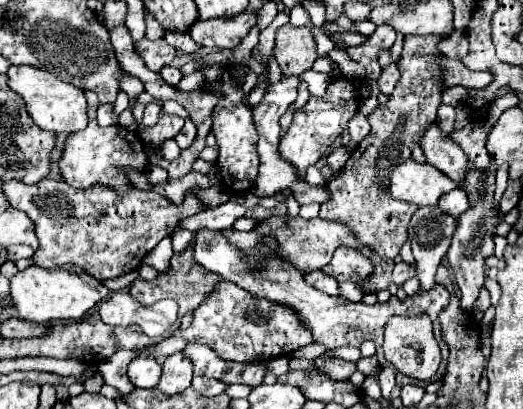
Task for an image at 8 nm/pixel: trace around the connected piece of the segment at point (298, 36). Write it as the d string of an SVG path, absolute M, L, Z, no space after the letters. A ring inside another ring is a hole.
M292 24L278 28L274 58L282 68L282 76L300 76L302 72L310 70L318 58L312 32Z

